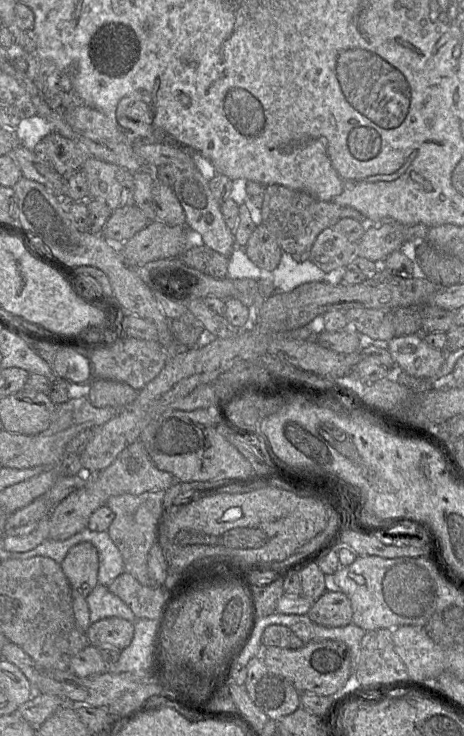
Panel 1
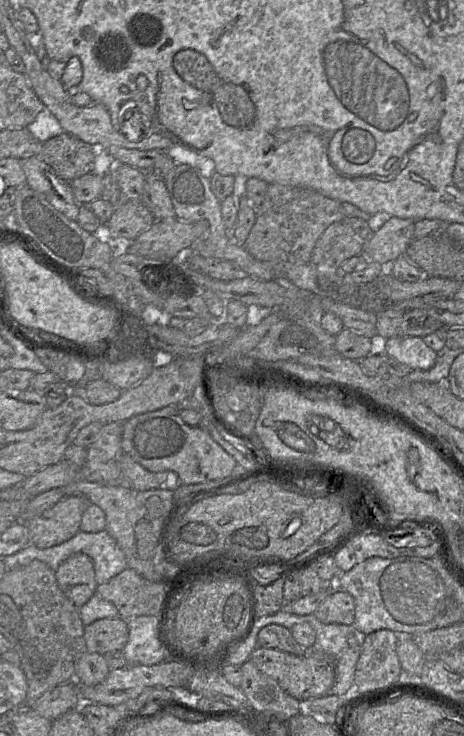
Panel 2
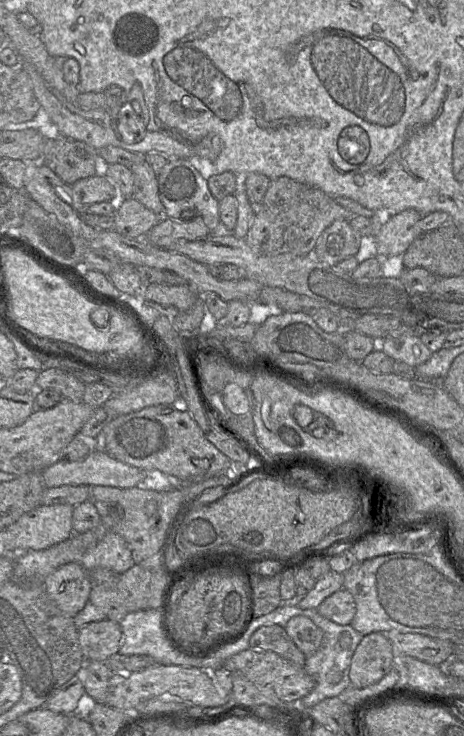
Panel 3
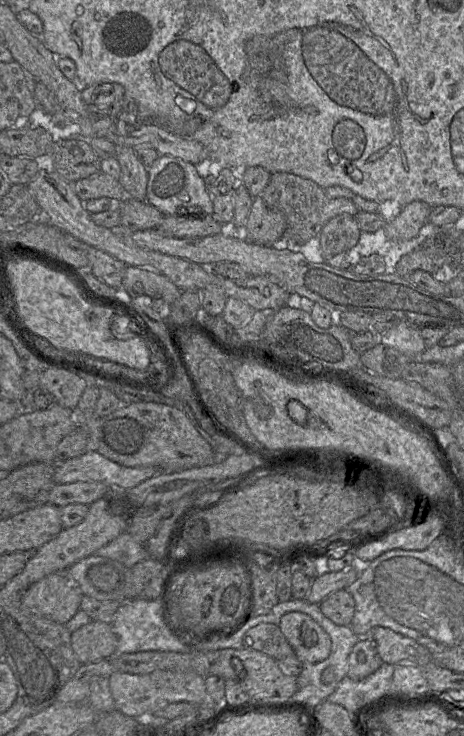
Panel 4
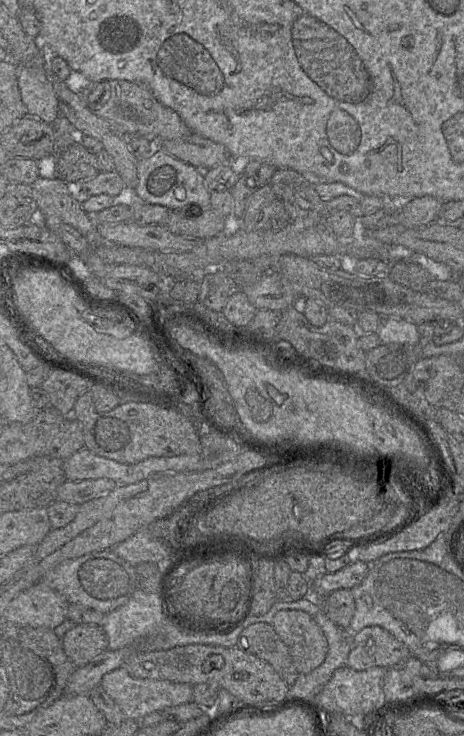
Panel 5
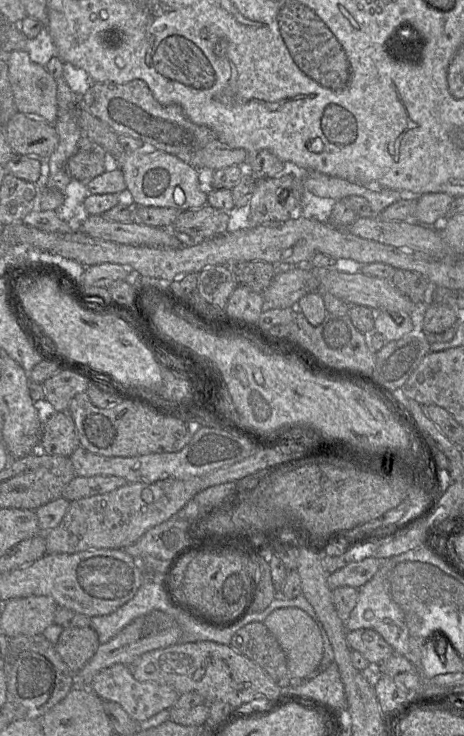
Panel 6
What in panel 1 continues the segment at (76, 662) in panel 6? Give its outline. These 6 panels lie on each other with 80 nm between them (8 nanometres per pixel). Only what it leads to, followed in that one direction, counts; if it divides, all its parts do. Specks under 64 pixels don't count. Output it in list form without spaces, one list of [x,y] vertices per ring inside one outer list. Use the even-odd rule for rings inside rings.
[[[109,617],[92,623],[86,631],[90,645],[95,647],[128,647],[133,639],[134,624],[123,618]]]

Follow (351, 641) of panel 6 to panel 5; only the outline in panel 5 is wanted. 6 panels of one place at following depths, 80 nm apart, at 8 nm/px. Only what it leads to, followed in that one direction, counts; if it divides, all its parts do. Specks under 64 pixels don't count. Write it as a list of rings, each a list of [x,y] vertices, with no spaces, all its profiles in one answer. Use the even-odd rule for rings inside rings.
[[[367,626],[353,634],[353,646],[367,648],[376,666],[391,668],[410,658],[410,649],[380,626]]]

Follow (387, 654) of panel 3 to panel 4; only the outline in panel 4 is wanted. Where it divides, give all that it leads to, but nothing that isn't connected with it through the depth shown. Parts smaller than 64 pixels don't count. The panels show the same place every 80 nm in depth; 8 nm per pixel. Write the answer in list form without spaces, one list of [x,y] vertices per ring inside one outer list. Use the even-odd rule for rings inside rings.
[[[362,637],[348,657],[347,676],[359,681],[374,673],[384,662],[377,651],[377,643],[370,637]]]

